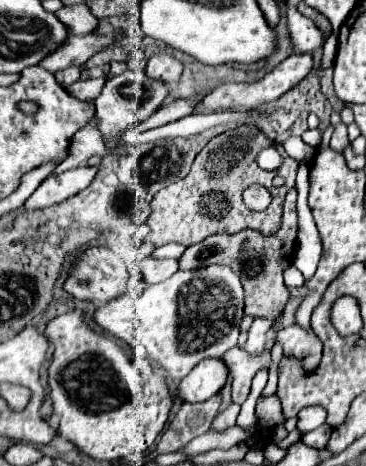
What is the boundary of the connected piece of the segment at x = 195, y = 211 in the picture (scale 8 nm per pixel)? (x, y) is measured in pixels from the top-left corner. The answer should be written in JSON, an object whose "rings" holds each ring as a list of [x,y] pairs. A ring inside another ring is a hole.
{"rings":[[[242,124],[242,126],[226,130],[224,134],[210,140],[210,144],[206,144],[206,148],[196,156],[192,170],[186,178],[166,186],[164,190],[158,192],[158,196],[154,196],[154,200],[151,202],[151,215],[144,224],[141,224],[148,226],[137,226],[136,232],[133,234],[134,224],[129,224],[129,235],[114,235],[114,233],[102,235],[101,240],[104,242],[102,246],[116,252],[116,255],[125,260],[126,270],[132,279],[130,290],[126,294],[140,296],[148,288],[149,284],[144,280],[142,270],[140,270],[140,262],[144,258],[152,256],[154,250],[160,246],[166,246],[166,244],[192,246],[192,244],[198,244],[200,240],[208,238],[210,234],[240,232],[244,228],[258,230],[264,236],[270,236],[280,228],[282,202],[284,202],[286,192],[290,188],[294,188],[294,184],[296,184],[298,162],[292,160],[290,156],[286,156],[280,170],[266,172],[266,170],[258,168],[258,164],[256,164],[258,152],[266,146],[274,146],[274,142],[262,130],[258,130],[254,124]],[[278,172],[282,174],[282,178],[286,178],[286,184],[282,188],[276,188],[272,184],[272,180]],[[250,184],[260,184],[270,190],[272,202],[264,212],[254,212],[244,204],[242,192]],[[200,202],[204,204],[204,218],[202,218]],[[114,244],[120,245],[121,250],[115,250]],[[138,280],[146,284],[142,290],[138,288]]]}

